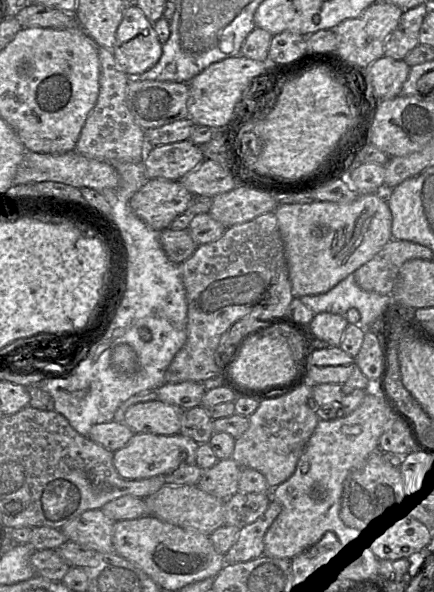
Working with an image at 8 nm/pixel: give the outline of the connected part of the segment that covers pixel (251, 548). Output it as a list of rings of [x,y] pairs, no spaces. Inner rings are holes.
[[[271,500],[262,516],[240,529],[236,542],[224,555],[225,563],[249,561],[262,556],[265,533],[281,511],[281,505]]]

